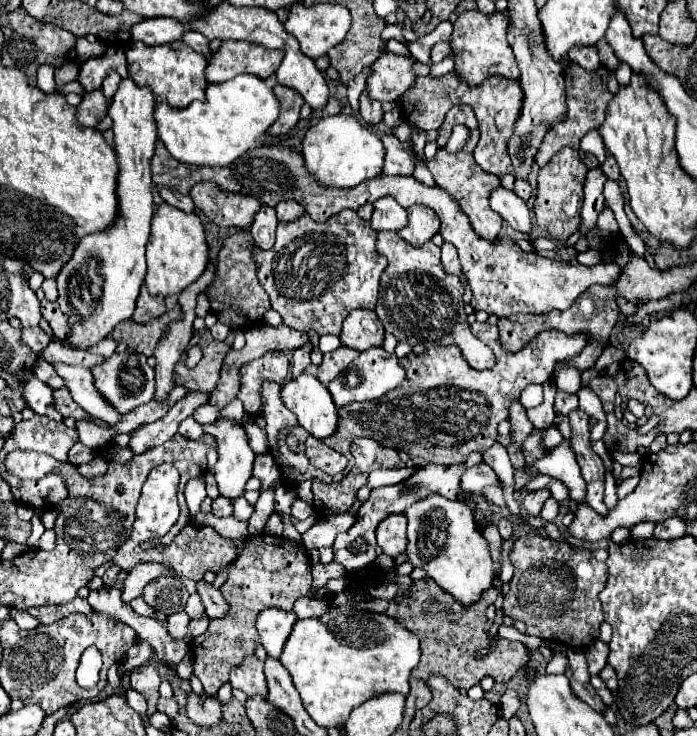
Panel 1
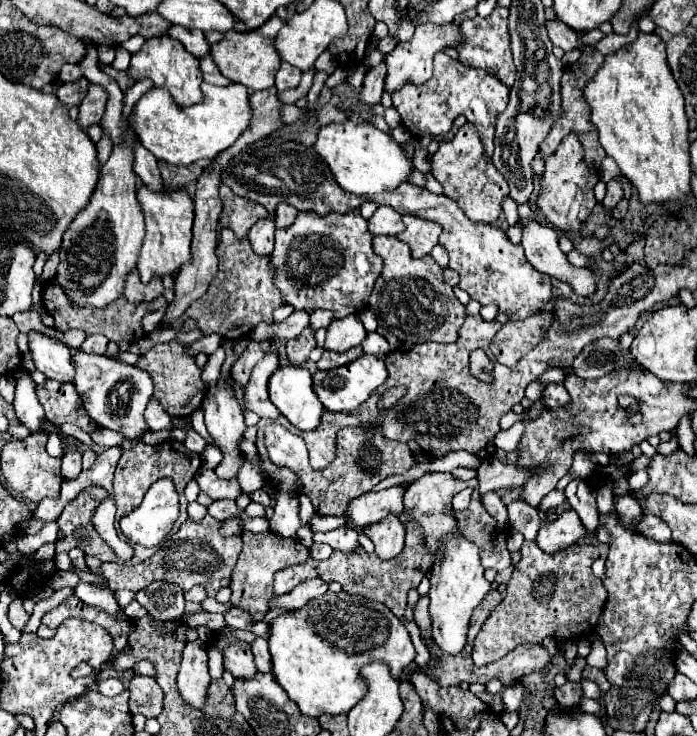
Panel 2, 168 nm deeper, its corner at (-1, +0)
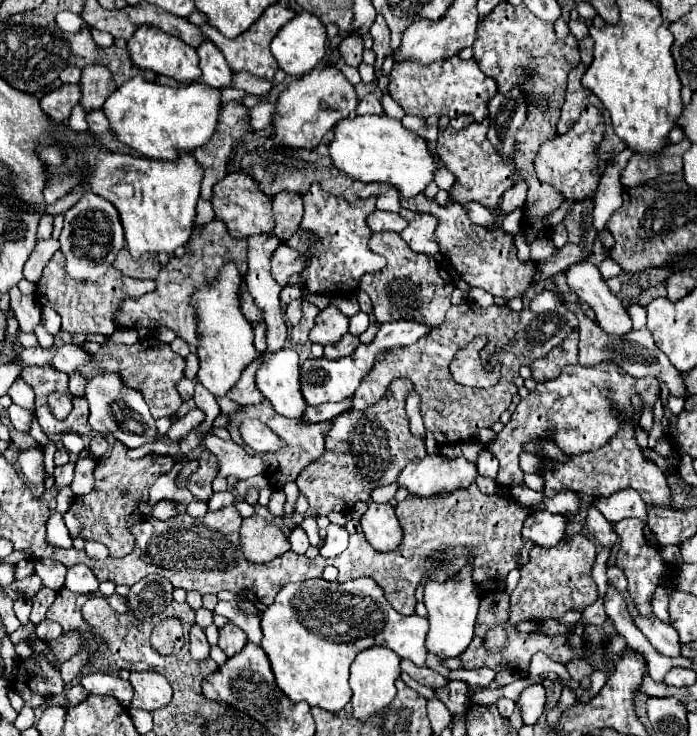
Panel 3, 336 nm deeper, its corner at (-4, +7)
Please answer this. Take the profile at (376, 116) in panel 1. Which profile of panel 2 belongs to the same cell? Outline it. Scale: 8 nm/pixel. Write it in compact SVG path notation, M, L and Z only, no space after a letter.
M378 64L374 68L368 70L366 78L364 78L364 84L358 92L358 100L360 104L378 104L380 98L382 98L382 92L384 92L384 78L386 78L386 64Z

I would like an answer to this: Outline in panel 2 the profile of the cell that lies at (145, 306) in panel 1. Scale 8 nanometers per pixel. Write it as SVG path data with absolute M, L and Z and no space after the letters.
M136 272L128 274L126 288L124 288L124 296L128 298L128 302L132 302L132 304L150 302L150 300L156 300L162 292L164 292L164 286L162 286L162 280L158 276L150 284L142 284L140 276Z

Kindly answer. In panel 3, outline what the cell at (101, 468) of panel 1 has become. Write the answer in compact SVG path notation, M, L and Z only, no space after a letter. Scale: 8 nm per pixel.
M93 435L91 437L91 443L89 443L89 451L97 457L105 455L109 451L109 441L103 437L103 435Z

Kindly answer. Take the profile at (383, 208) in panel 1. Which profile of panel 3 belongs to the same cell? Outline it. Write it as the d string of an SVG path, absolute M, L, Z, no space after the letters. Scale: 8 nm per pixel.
M373 211L367 217L367 225L371 227L373 233L377 231L395 231L401 233L407 227L407 221L399 213L389 213L389 211Z

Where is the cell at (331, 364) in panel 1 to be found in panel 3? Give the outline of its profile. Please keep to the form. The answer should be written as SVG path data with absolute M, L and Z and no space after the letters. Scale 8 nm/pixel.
M347 333L343 335L343 339L339 339L339 343L335 345L325 345L325 357L327 359L341 359L341 357L347 357L351 355L359 345L359 337Z

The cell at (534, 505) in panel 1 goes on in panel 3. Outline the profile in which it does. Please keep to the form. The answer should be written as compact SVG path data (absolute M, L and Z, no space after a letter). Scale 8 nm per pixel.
M601 363L597 367L567 365L561 375L547 383L537 383L537 387L519 401L511 421L503 427L497 437L485 445L485 449L499 459L497 483L503 487L523 485L523 471L519 469L519 453L525 441L539 439L549 427L555 427L555 443L569 451L571 455L597 451L603 447L621 427L619 411L633 419L631 395L637 393L643 399L643 405L653 407L659 395L659 381L655 377L631 377L615 363Z

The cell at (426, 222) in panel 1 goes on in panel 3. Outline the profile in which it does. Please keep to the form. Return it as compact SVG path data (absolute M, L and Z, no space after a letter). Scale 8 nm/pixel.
M409 209L399 211L407 221L407 229L403 229L399 235L403 241L415 251L415 253L425 253L425 255L437 255L439 253L439 243L435 239L435 227L437 219L427 213L413 213Z

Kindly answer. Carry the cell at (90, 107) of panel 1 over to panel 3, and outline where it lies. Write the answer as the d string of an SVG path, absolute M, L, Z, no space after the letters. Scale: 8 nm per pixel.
M91 65L81 69L81 107L85 111L101 109L105 99L115 91L115 81L105 65Z

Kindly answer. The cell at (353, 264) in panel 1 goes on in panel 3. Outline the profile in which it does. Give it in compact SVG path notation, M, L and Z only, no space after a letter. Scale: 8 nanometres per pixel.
M313 183L307 193L303 193L303 221L287 245L307 259L303 277L309 291L327 297L353 297L357 295L361 275L375 273L385 267L385 259L369 249L371 229L365 223L367 215L375 211L375 199L377 197L371 195L363 201L345 201L327 195L317 183Z

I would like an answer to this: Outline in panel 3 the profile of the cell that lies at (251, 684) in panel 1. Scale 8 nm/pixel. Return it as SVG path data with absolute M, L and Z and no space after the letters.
M227 623L219 629L219 647L227 657L233 657L247 643L247 635L233 623Z

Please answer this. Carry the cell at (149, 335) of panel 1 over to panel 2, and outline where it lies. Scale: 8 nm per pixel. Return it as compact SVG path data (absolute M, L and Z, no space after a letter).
M50 280L44 284L44 308L46 312L54 318L54 328L60 332L66 330L84 330L88 336L92 334L104 334L108 340L120 344L134 344L140 338L144 338L144 330L142 330L142 318L146 312L156 312L160 308L166 308L168 302L164 296L156 298L154 302L142 302L142 304L130 304L126 298L116 300L112 306L102 308L102 310L94 310L94 308L76 308L66 294L60 290L60 286L56 284L56 280Z

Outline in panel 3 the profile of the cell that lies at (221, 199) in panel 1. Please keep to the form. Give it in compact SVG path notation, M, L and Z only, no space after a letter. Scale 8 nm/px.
M229 173L225 175L215 187L211 197L215 219L223 221L227 225L227 231L233 237L249 239L251 235L263 235L273 231L273 209L271 209L271 197L261 191L261 187L247 175L247 173Z

